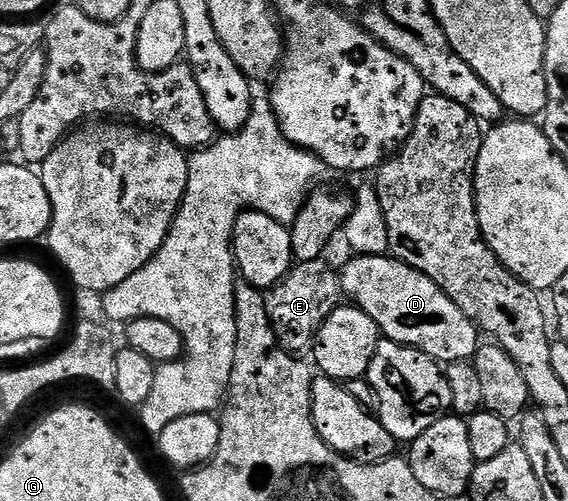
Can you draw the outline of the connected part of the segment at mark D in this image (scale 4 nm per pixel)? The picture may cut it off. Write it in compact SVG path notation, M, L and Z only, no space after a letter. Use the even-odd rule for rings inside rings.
M390 254L352 255L350 259L338 273L342 295L351 299L348 301L354 307L369 314L386 339L416 348L443 366L474 357L481 347L481 333L437 282Z

